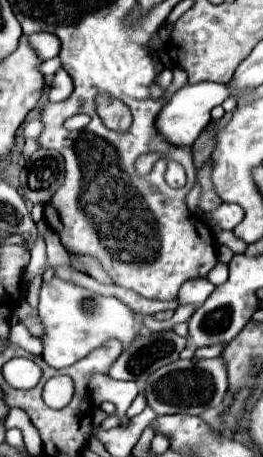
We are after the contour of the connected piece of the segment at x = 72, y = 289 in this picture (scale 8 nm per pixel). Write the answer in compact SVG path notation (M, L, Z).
M52 277L52 281L48 283L42 283L38 315L44 325L42 359L54 369L74 365L76 361L92 353L92 349L100 349L100 345L106 345L106 341L110 339L118 339L124 347L128 347L138 337L136 323L140 321L140 315L132 313L128 305L124 305L116 297L102 297L56 277Z

